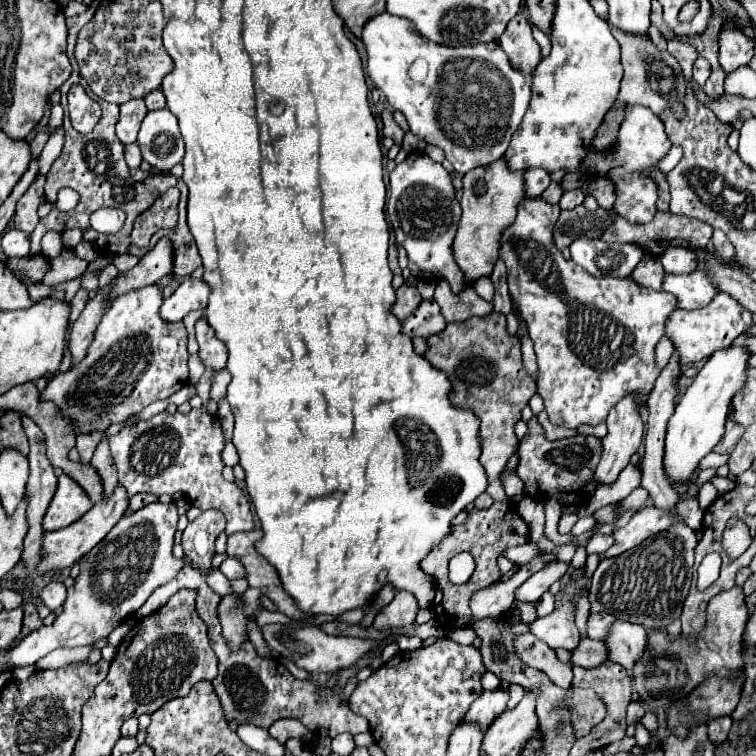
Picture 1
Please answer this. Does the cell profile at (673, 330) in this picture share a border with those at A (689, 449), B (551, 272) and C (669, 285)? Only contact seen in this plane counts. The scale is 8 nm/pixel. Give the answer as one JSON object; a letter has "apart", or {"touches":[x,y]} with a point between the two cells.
{"A":{"touches":[715,352]},"B":{"touches":[666,320]},"C":{"touches":[698,307]}}

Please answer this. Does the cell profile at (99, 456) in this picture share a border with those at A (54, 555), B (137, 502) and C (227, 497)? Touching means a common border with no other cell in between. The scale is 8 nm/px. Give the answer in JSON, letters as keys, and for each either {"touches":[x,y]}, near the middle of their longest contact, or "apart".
{"A":{"touches":[112,495]},"B":"apart","C":{"touches":[113,461]}}

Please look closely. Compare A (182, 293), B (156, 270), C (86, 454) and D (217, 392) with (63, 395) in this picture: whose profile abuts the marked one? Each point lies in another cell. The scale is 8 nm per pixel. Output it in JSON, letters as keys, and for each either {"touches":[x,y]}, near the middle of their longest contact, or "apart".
{"A":{"touches":[163,319]},"B":{"touches":[134,289]},"C":{"touches":[90,433]},"D":"apart"}

